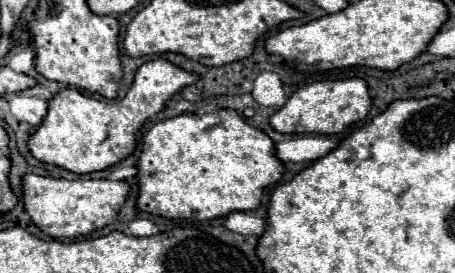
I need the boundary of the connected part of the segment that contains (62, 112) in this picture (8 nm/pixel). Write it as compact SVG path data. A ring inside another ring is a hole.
M155 59L139 67L135 73L135 83L123 99L99 101L83 95L79 89L63 89L49 101L47 117L33 131L29 149L35 159L59 165L77 175L113 167L135 151L139 127L149 117L155 117L159 111L163 111L173 95L195 81L199 81L197 73L185 71L165 59Z

